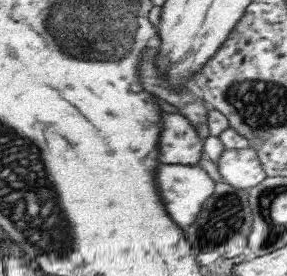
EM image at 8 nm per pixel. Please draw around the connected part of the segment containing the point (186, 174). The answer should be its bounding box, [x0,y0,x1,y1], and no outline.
[155,164,214,228]

